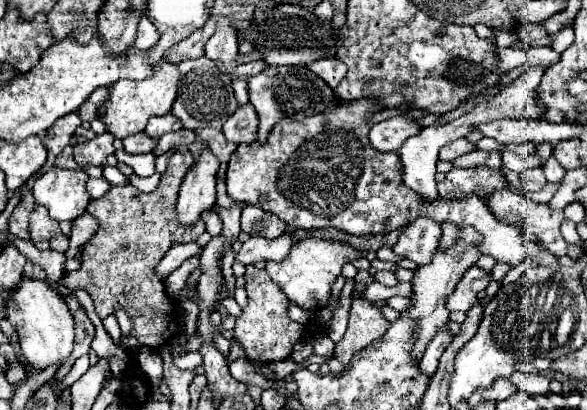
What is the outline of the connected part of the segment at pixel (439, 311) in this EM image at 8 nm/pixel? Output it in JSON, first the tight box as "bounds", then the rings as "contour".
{"bounds":[412,228,480,354],"contour":[[[462,228],[456,244],[450,250],[446,250],[446,252],[436,250],[432,262],[426,264],[426,266],[418,266],[416,272],[414,272],[414,280],[412,280],[412,288],[414,288],[412,316],[420,318],[420,330],[416,330],[416,350],[420,350],[420,354],[424,354],[424,348],[432,340],[436,330],[448,322],[450,312],[444,306],[446,298],[454,290],[456,280],[460,280],[462,274],[470,266],[474,266],[476,260],[480,258],[480,252],[476,250],[476,242],[480,242],[480,236],[476,236],[472,228]]]}

